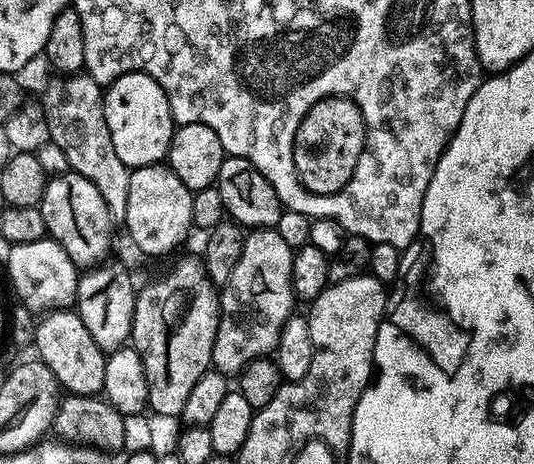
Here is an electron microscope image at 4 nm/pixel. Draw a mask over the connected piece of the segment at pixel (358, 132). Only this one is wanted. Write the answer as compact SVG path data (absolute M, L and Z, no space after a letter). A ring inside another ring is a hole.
M353 97L325 98L303 116L294 137L294 163L298 179L312 194L340 194L352 180L362 151L366 149L366 125Z

